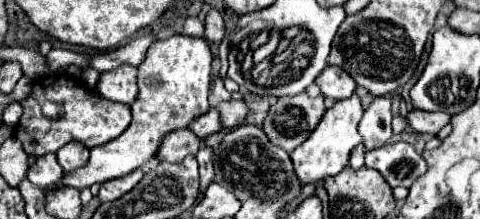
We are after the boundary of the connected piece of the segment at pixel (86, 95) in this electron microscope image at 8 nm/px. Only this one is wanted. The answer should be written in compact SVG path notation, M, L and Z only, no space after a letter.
M50 73L38 79L30 95L24 101L20 101L24 113L16 127L16 139L22 143L28 155L40 157L44 153L56 153L70 141L80 141L88 149L92 149L96 145L104 145L116 139L120 133L124 133L124 129L128 129L132 119L128 105L114 103L96 95L78 77L66 73L62 73L62 89L58 87L58 83L60 79L54 73Z

